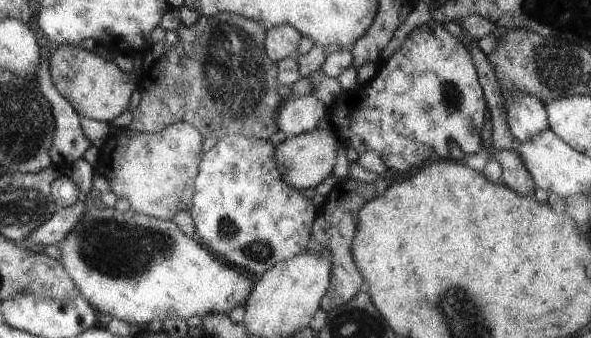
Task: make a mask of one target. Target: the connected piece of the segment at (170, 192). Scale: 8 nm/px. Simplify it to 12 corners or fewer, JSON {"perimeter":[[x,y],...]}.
{"perimeter":[[188,123],[114,131],[108,191],[129,210],[186,210],[203,153]]}

